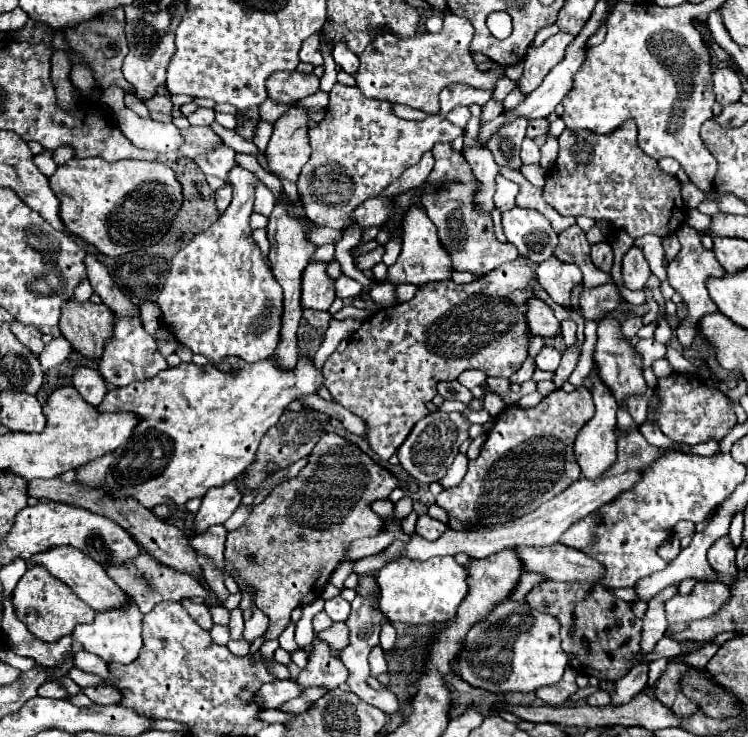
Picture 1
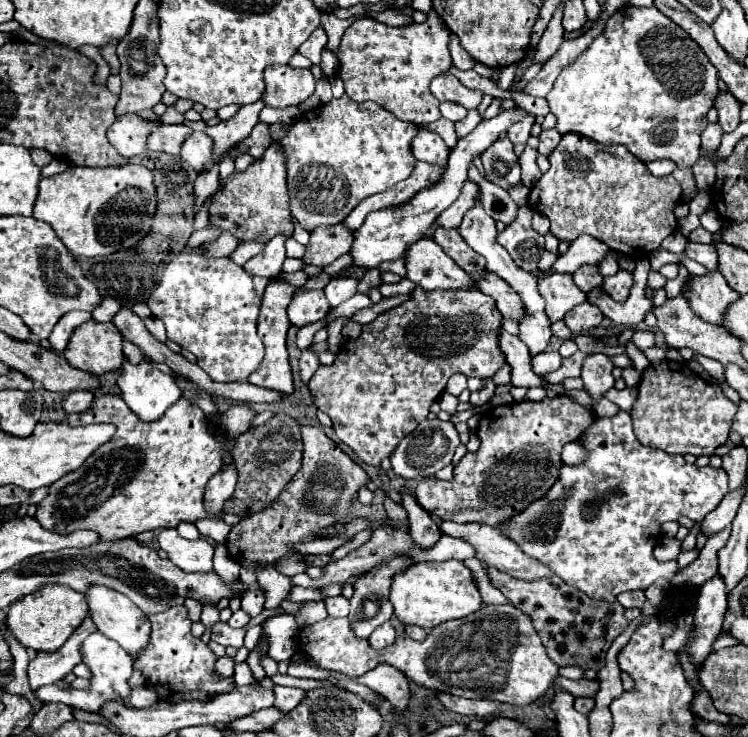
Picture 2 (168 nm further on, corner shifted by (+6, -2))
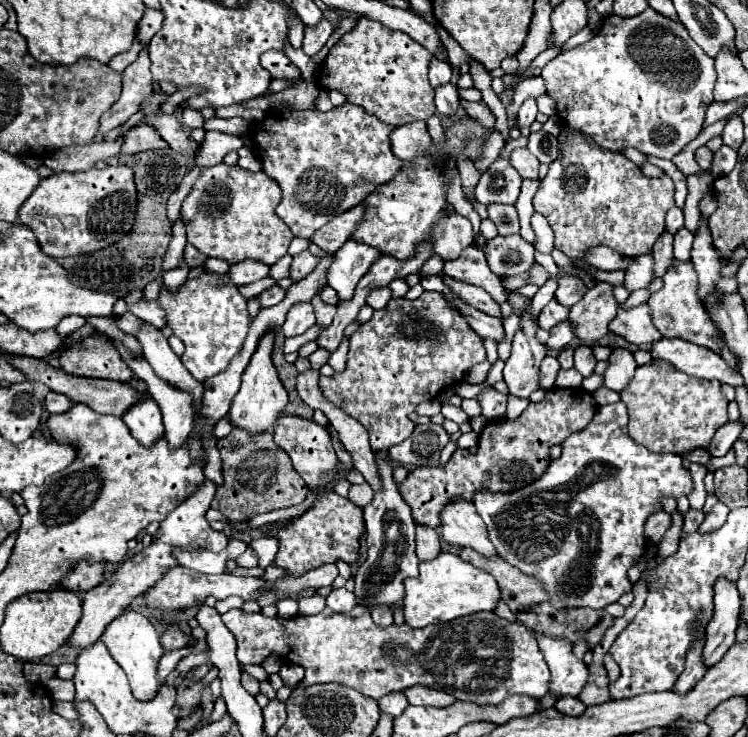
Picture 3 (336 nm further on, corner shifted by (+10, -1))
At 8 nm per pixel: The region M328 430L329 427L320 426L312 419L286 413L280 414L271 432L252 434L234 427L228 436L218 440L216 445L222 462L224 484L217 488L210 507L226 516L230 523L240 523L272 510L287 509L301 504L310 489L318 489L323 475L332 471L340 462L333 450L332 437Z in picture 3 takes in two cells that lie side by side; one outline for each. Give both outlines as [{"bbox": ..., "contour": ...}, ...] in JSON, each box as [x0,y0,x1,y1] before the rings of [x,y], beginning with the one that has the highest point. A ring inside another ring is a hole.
[{"bbox":[271,413,340,489],"contour":[[[282,413],[277,418],[276,426],[271,431],[273,441],[278,448],[289,455],[293,468],[299,473],[299,476],[302,476],[309,489],[318,489],[323,475],[332,471],[336,464],[340,462],[333,450],[332,437],[328,430],[329,427],[320,426],[312,419]]]},{"bbox":[210,427,310,523],"contour":[[[234,427],[228,436],[218,440],[216,448],[220,453],[224,484],[217,488],[210,507],[226,516],[230,523],[247,522],[252,520],[254,516],[301,504],[310,492],[305,480],[293,468],[289,455],[281,448],[278,448],[275,441],[273,441],[270,431],[252,434]]]}]

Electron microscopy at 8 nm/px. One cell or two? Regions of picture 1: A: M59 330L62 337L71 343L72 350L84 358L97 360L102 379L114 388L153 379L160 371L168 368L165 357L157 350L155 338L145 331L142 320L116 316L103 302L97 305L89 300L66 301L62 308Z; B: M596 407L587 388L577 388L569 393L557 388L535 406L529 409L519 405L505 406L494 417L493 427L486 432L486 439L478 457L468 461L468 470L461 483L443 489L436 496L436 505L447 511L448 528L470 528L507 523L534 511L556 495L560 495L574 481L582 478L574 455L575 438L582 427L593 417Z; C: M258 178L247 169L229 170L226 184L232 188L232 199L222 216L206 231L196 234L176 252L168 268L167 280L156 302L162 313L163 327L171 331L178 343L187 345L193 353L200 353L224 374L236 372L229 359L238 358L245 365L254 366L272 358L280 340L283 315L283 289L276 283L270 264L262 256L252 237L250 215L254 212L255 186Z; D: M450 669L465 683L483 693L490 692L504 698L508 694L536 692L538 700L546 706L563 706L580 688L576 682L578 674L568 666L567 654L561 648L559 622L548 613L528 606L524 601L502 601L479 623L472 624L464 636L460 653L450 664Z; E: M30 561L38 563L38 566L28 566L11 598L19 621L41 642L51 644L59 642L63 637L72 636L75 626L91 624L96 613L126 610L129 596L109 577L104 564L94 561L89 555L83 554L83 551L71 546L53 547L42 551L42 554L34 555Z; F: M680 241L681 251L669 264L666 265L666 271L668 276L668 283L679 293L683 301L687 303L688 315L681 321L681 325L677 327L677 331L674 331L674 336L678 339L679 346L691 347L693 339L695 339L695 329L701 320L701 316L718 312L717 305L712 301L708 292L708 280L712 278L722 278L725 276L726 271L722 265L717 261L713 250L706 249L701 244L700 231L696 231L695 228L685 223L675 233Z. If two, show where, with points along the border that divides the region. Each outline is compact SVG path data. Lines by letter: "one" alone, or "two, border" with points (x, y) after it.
A: two, border (115, 315), (113, 317), (113, 336), (104, 346), (98, 362)
B: one
C: one
D: two, border (567, 665), (557, 682), (539, 687), (535, 691)
E: two, border (38, 566), (44, 566), (62, 580), (96, 612)
F: one

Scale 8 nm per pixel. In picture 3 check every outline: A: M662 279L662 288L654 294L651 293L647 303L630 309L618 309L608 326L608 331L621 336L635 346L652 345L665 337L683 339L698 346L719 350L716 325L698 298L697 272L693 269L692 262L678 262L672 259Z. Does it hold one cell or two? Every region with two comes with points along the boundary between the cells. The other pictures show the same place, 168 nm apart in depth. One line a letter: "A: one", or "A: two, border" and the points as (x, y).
A: two, border (647, 303), (652, 323), (664, 336)

